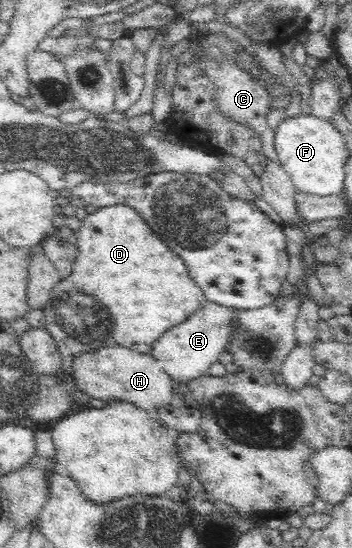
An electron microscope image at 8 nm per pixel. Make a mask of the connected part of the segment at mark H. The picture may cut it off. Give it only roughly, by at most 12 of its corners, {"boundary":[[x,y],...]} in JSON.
{"boundary":[[104,347],[72,358],[76,390],[154,412],[170,375],[148,354]]}

